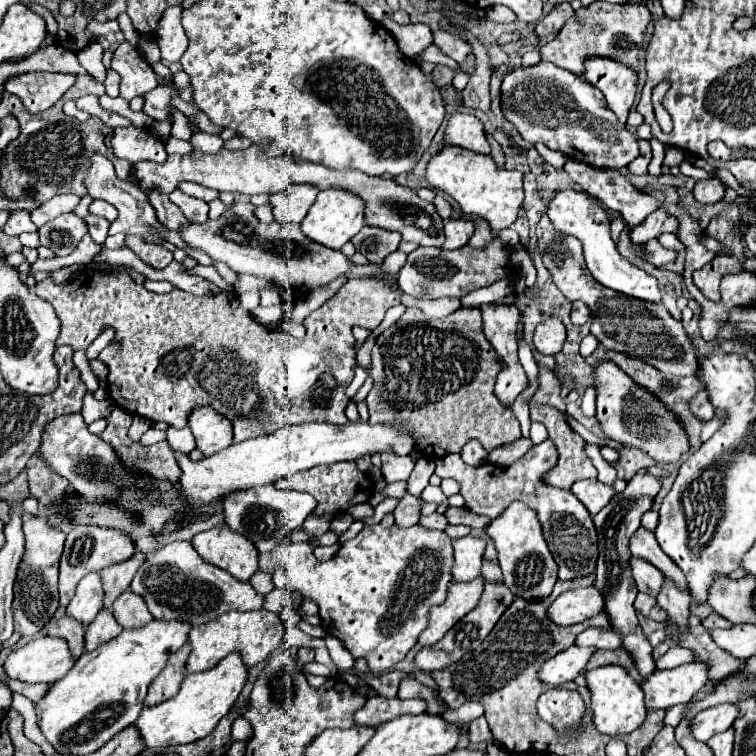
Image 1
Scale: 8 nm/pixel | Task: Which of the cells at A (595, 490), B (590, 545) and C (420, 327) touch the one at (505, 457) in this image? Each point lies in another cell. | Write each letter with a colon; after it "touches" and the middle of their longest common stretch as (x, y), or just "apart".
A: apart
B: touches (525, 453)
C: touches (510, 442)

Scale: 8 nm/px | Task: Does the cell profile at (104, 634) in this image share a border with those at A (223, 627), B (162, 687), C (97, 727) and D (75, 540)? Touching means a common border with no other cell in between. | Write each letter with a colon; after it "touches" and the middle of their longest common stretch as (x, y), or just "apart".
A: apart
B: apart
C: touches (104, 642)
D: apart

